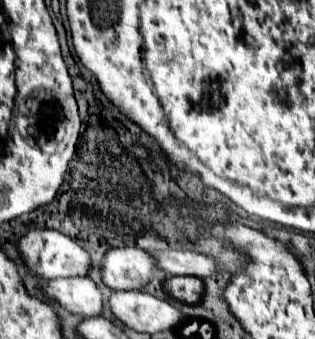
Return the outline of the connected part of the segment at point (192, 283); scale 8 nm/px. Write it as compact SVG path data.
M170 277L164 281L164 289L174 299L188 303L188 305L196 305L202 301L206 285L198 277Z

